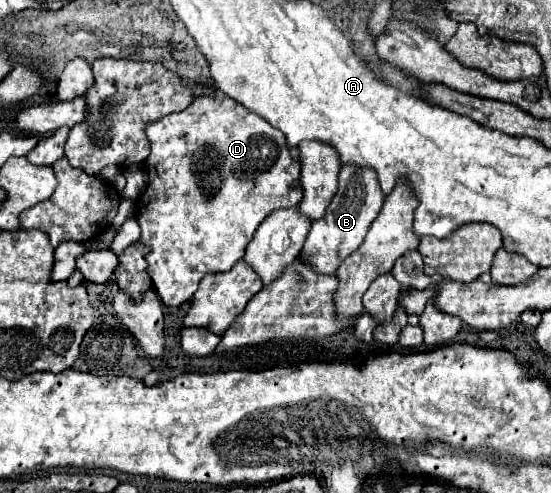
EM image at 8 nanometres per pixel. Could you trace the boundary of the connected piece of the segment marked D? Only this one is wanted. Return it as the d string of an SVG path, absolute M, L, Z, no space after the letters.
M197 96L183 112L179 114L169 114L169 116L163 116L161 120L155 120L151 124L145 126L145 134L151 142L151 152L147 156L147 160L143 162L145 166L145 172L149 176L149 182L147 182L147 188L145 192L139 196L137 200L137 222L141 226L141 238L137 240L137 244L143 244L143 246L149 246L151 252L147 254L147 272L153 280L153 288L157 292L157 296L161 298L163 304L167 306L179 306L183 304L185 300L189 300L197 286L199 286L199 280L209 272L225 272L225 270L231 270L241 258L243 258L243 252L245 252L245 246L251 242L257 226L275 210L279 208L293 208L301 202L301 196L303 196L303 188L301 188L301 182L299 182L299 172L301 172L301 164L299 164L299 150L291 150L287 148L285 144L285 136L273 128L267 120L255 116L253 112L247 112L247 108L243 108L243 104L231 100L231 98L211 98L211 96Z

